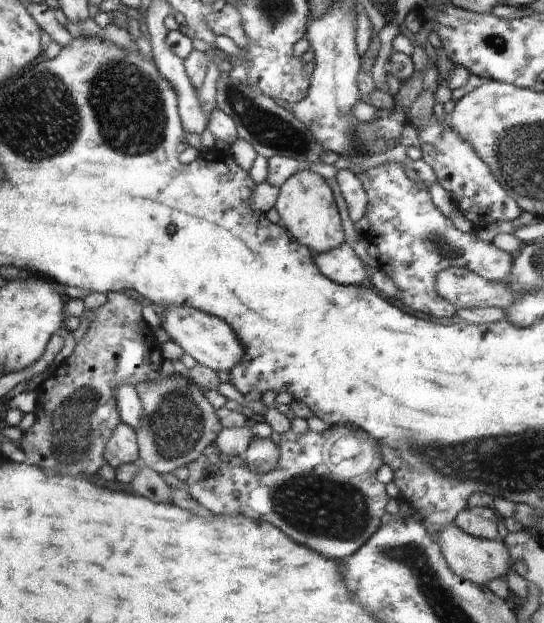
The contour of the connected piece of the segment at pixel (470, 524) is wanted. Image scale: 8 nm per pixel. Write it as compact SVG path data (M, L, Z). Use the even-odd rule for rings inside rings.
M466 506L455 518L454 524L469 535L494 541L498 539L499 518L492 507Z

